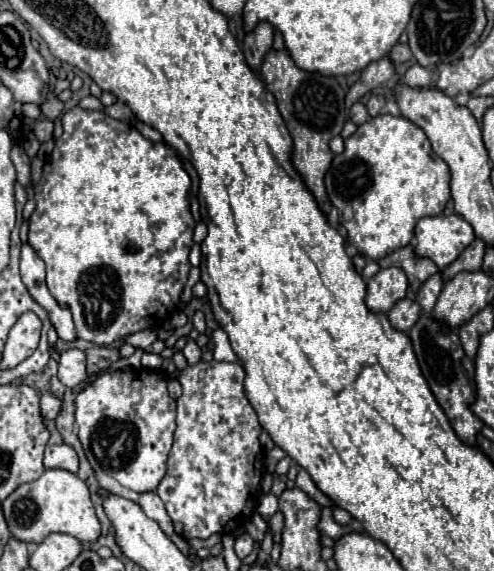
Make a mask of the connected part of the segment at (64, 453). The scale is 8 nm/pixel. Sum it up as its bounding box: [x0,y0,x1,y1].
[43,443,79,473]

